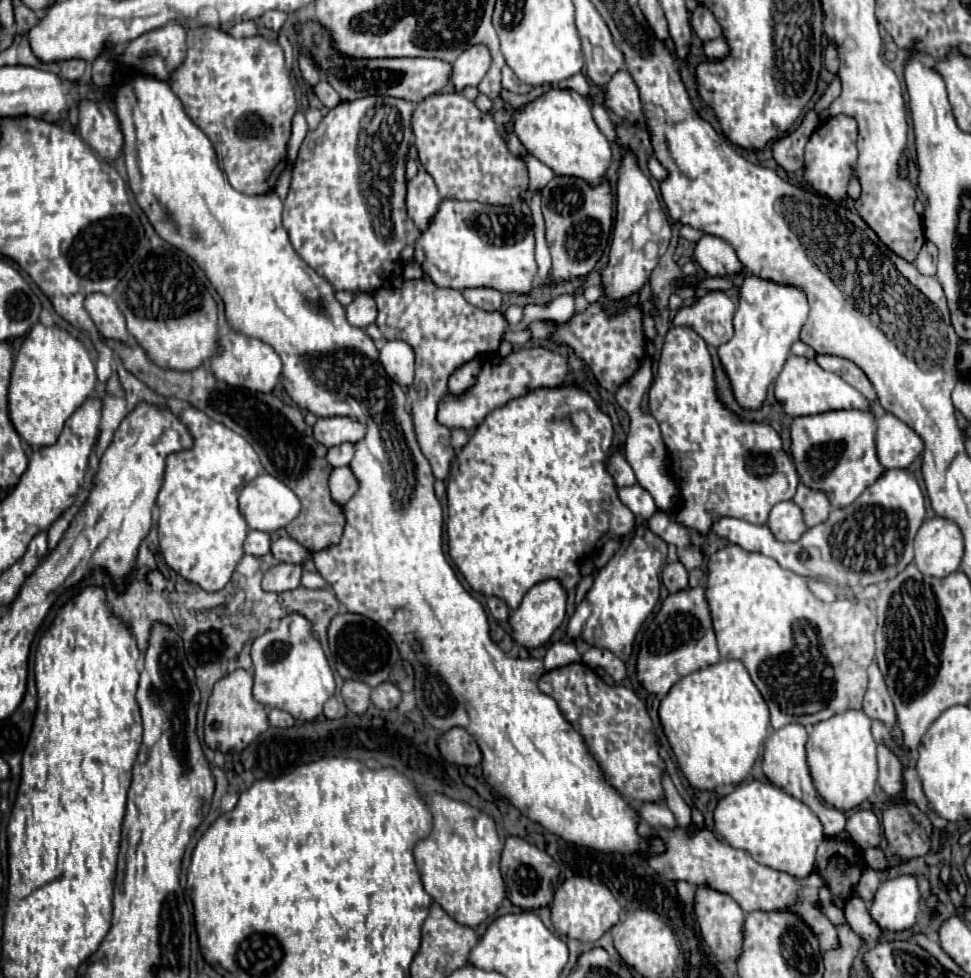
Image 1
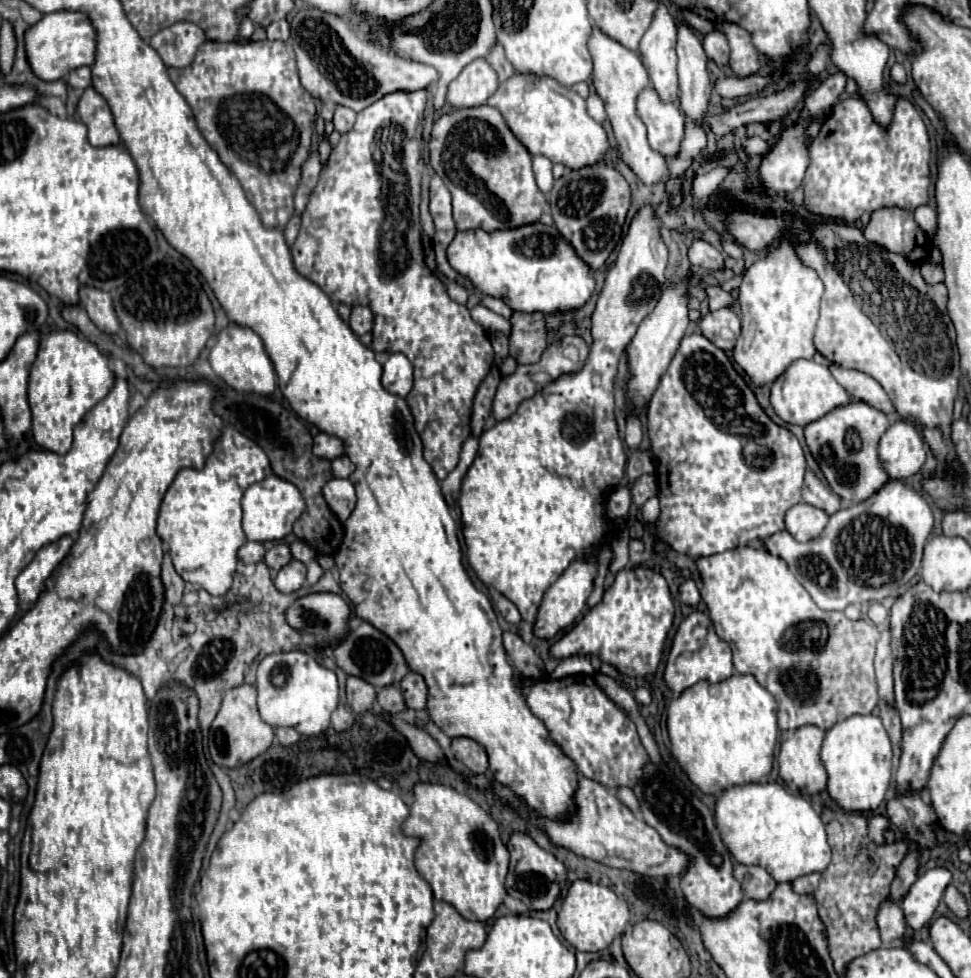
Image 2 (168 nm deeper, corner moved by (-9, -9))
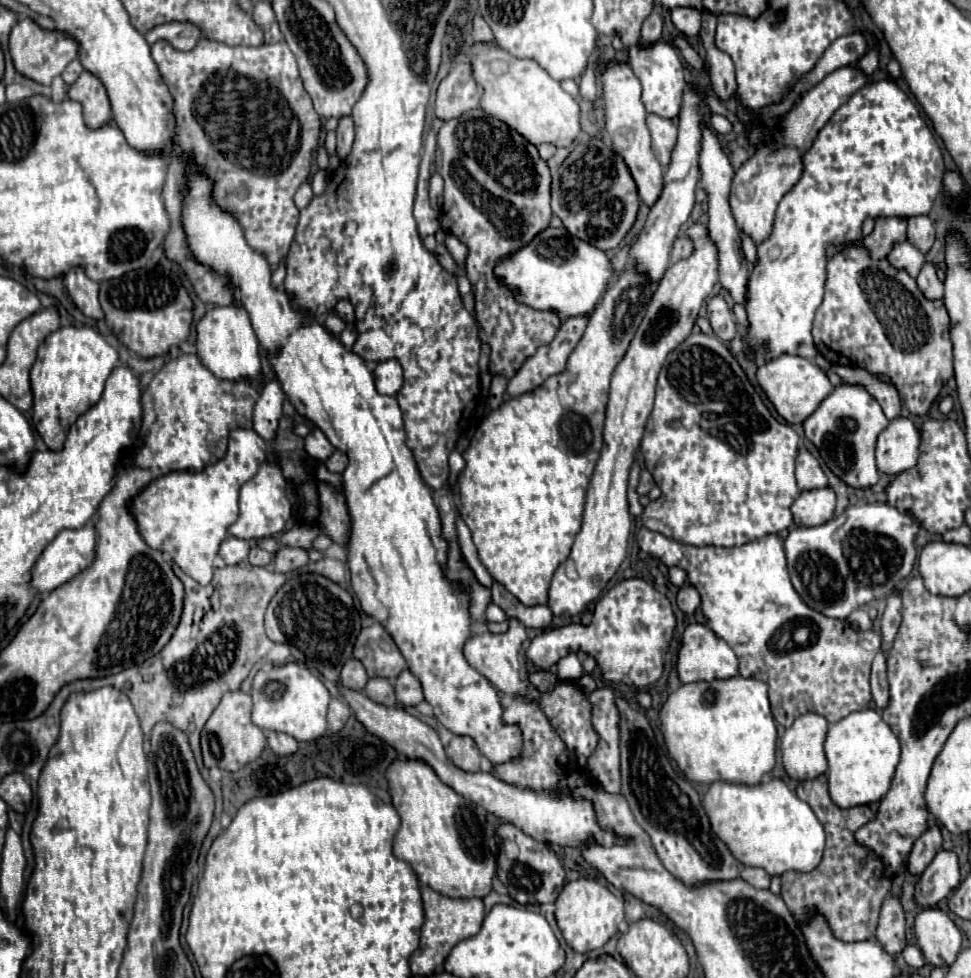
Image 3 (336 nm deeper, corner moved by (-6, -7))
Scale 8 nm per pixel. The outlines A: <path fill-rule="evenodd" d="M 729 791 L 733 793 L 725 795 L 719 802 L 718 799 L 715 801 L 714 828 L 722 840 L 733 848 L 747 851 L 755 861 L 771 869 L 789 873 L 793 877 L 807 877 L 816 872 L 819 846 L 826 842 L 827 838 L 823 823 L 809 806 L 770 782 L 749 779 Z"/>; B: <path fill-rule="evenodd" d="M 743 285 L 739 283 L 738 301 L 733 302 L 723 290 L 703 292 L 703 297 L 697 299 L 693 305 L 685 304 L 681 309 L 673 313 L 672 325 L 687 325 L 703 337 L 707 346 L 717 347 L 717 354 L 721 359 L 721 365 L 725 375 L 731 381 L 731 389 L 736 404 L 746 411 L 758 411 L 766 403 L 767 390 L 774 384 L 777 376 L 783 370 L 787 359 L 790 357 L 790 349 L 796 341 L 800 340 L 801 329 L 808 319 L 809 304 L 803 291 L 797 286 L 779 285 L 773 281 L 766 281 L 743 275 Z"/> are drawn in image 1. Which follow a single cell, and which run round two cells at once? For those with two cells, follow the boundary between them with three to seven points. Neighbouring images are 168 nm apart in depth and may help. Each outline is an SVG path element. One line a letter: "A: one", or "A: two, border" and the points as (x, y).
A: one
B: two, border (737, 303), (732, 318), (732, 337), (717, 348)

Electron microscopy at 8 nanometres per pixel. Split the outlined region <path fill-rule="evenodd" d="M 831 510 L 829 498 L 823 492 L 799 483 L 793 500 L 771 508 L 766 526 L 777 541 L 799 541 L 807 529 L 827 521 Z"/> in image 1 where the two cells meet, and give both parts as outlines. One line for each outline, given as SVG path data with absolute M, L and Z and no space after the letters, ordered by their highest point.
M801 483L797 487L793 502L801 509L805 526L808 529L827 521L832 510L829 498L823 492L809 489L809 486Z
M793 500L779 502L774 505L769 513L766 526L777 538L777 541L782 542L799 541L808 529L805 526L801 509Z

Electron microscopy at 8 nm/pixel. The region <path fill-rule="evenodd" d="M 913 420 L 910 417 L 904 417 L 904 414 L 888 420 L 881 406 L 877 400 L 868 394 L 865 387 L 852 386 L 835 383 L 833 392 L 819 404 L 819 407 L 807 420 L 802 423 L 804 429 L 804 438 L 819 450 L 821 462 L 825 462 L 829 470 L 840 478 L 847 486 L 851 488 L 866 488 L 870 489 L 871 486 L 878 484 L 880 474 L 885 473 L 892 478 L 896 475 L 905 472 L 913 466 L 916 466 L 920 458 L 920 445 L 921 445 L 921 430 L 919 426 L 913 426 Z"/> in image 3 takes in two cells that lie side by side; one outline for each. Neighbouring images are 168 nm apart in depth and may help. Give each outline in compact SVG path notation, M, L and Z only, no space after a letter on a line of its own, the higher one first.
M840 382L835 383L833 392L819 404L819 407L807 420L802 423L804 429L804 438L819 450L821 462L825 462L829 470L840 478L847 486L851 488L866 488L870 489L871 486L878 484L880 474L876 466L876 443L877 437L881 431L887 428L890 420L885 417L885 413L881 406L877 403L877 400L868 394L865 387L852 386L848 384L842 384Z
M901 413L880 432L875 452L879 473L894 478L916 466L920 458L921 430L919 426L913 426L914 422Z

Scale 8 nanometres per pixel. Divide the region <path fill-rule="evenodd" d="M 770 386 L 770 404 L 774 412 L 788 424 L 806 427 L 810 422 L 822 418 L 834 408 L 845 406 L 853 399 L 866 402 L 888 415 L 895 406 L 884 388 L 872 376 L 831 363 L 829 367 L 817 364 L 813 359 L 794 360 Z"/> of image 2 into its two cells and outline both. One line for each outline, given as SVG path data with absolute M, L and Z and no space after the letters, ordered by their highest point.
M813 359L794 360L770 386L770 404L774 412L788 424L806 427L822 418L834 408L851 403L853 398L836 382L829 367L817 364Z
M833 363L829 365L829 370L836 382L850 394L851 398L866 402L886 415L895 412L894 403L872 376L859 372L859 370L842 368Z

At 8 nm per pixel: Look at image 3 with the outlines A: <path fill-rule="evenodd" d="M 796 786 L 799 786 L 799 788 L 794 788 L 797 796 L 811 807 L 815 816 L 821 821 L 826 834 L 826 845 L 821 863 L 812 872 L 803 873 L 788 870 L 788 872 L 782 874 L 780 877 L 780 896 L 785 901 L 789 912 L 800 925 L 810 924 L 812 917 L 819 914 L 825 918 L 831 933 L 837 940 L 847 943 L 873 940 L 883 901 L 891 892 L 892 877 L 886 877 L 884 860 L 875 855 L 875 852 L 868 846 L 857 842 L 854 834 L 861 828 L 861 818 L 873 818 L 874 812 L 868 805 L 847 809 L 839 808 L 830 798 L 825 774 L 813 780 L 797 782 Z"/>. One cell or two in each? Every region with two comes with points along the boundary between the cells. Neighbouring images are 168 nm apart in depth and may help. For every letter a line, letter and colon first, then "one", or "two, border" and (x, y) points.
A: one

